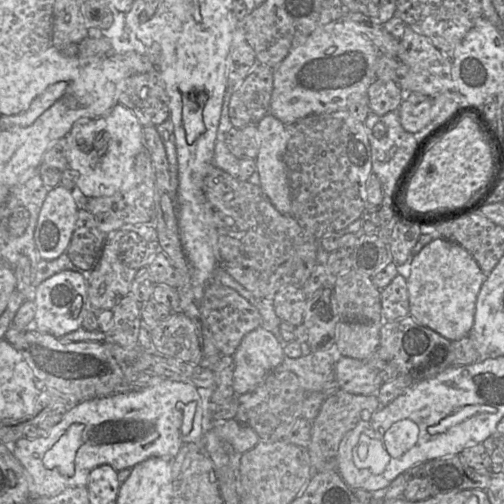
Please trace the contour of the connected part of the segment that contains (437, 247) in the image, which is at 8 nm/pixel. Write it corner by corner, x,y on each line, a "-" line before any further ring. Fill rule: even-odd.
444,238
435,239
432,242
425,245
418,254
412,255
411,273
410,273
410,276
407,278
410,315
420,324
431,328
432,330
436,331
443,337
449,339
450,341
460,340
461,338
469,335
472,330
472,327
474,324
474,318
475,318
477,297
486,277
487,276
484,274
484,272
482,271
481,267
474,259
474,257
460,244
453,241
449,241

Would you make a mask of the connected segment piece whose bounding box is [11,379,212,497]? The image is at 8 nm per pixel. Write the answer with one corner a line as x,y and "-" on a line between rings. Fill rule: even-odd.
161,379
140,390
117,393
74,405
50,430
48,436
36,439
24,437
11,445
15,457
30,478
32,497
53,497
68,488
87,487
91,471
100,465
110,465
121,471
133,468
150,457
174,459
183,446
201,440
212,428
207,392
192,384

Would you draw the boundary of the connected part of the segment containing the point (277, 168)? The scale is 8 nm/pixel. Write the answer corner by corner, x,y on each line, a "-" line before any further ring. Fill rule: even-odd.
267,113
258,123
259,153
256,158
260,187
274,207
291,215
291,192
288,168
284,160
287,148
287,126

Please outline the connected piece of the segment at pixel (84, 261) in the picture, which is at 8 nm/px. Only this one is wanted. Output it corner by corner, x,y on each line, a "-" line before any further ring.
80,208
67,254
72,263
81,269
82,273
89,273
98,264
107,238
108,236
98,228
94,216
86,208

